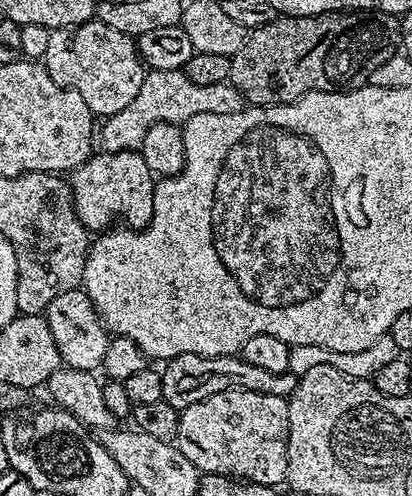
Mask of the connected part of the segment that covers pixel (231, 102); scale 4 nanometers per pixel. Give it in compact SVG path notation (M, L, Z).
M149 70L143 78L143 86L139 86L139 94L119 114L111 114L104 117L102 126L99 128L99 144L106 152L132 152L140 149L142 142L150 128L163 122L184 125L186 120L195 118L195 114L235 114L243 112L247 107L247 102L239 90L235 90L233 85L226 82L223 84L196 84L191 78L187 78L184 70Z

